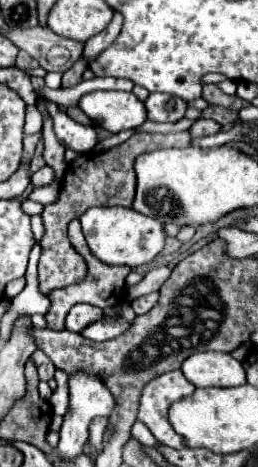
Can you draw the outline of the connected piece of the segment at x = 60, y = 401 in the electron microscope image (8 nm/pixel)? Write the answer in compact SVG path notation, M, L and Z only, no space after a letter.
M57 368L55 380L57 380L57 390L53 392L49 402L53 406L53 412L63 416L63 412L67 412L67 374L65 374L65 370Z

